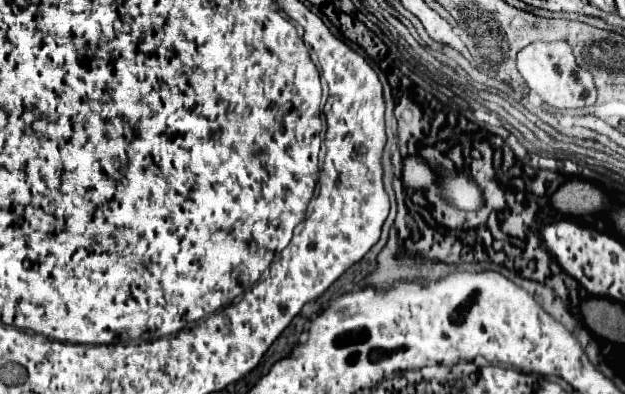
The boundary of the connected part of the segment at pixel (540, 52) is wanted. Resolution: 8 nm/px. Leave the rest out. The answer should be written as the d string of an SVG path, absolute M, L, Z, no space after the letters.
M559 40L559 42L533 42L525 46L517 54L517 70L523 82L541 96L541 100L553 108L585 108L595 104L595 84L589 70L581 68L573 48Z

